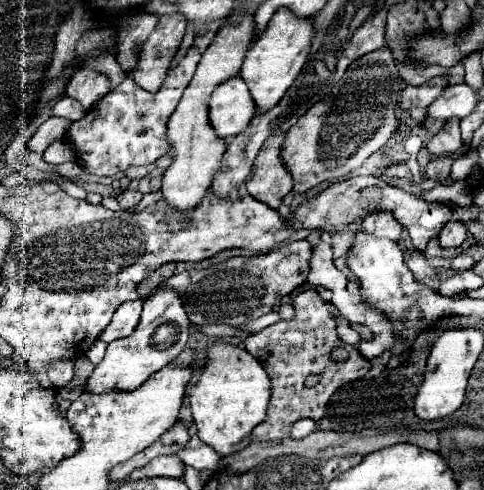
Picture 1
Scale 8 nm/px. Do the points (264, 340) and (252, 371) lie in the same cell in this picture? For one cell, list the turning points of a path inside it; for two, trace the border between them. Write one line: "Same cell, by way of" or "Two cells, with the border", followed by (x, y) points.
Two cells, with the border (242, 344), (251, 355), (255, 356), (255, 359), (260, 360), (271, 380), (271, 398), (267, 414), (265, 420), (256, 426)

